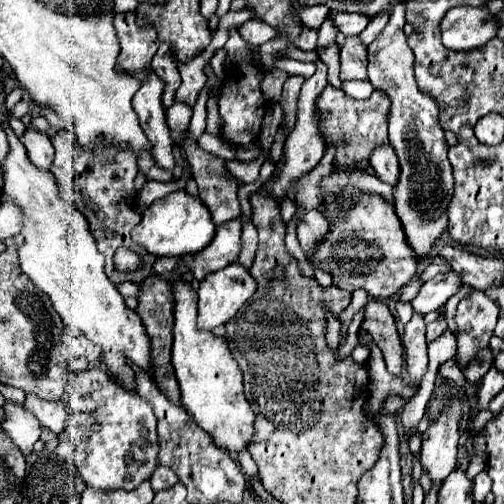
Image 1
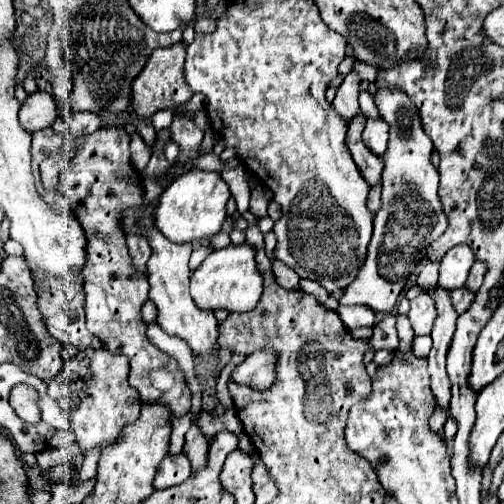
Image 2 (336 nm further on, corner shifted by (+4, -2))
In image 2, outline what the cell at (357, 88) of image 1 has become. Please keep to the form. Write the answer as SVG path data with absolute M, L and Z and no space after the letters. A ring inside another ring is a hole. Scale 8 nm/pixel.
M368 119L362 131L362 139L374 155L384 155L388 145L388 123L384 123L384 119Z

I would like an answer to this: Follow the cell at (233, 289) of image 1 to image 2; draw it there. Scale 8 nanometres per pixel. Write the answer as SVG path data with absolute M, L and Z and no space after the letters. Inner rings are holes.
M242 243L242 245L228 245L224 249L214 249L204 263L192 273L190 293L194 303L200 309L228 309L228 311L252 311L262 295L262 283L264 277L258 269L258 263L254 259L256 247Z

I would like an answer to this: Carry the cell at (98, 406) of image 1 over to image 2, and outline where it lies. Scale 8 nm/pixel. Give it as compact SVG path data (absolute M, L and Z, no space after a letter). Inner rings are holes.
M106 347L100 349L84 349L78 355L74 355L70 361L64 363L62 371L48 383L48 395L72 415L72 431L76 435L78 445L88 451L88 449L102 449L110 443L116 441L120 435L122 427L128 423L134 423L136 417L140 415L140 395L138 391L130 385L128 381L128 359L124 355L110 353Z

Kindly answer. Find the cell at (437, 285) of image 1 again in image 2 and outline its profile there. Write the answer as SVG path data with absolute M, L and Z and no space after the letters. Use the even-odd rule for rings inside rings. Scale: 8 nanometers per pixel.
M456 245L452 247L444 259L440 261L440 279L438 283L446 287L448 291L456 287L464 287L468 271L474 263L474 251L468 245Z

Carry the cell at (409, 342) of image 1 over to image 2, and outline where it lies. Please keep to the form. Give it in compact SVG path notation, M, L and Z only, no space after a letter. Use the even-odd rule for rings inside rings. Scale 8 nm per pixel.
M418 295L410 301L410 323L416 335L428 335L432 331L432 323L436 319L436 307L430 295Z

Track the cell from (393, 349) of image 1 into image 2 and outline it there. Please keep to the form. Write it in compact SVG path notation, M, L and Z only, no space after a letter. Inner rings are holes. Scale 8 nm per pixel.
M338 307L338 315L348 329L362 325L372 327L376 323L376 313L368 307Z

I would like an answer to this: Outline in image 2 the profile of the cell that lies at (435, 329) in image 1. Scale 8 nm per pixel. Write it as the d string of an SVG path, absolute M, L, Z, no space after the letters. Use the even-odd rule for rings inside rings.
M458 287L458 289L452 291L450 295L452 295L452 303L454 303L454 309L456 309L458 315L462 315L462 313L472 305L472 301L474 301L474 293L468 291L468 289L464 289L462 295L460 295L460 287Z

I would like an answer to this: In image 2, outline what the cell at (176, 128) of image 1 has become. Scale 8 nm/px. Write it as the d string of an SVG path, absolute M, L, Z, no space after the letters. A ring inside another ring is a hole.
M192 169L176 177L162 193L156 207L156 227L174 243L192 243L202 237L212 237L220 231L226 215L230 189L218 171Z

